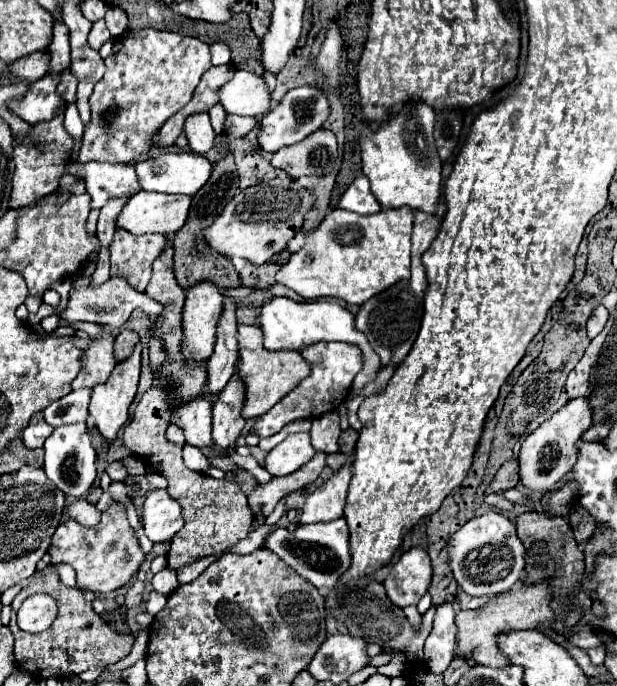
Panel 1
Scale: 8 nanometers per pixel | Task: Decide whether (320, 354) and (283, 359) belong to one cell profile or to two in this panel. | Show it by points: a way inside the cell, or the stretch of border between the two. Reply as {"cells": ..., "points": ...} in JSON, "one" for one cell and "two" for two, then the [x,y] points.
{"cells":"two","points":[[256,419],[269,412],[286,394],[289,394],[310,374],[310,365],[302,358],[299,351]]}

